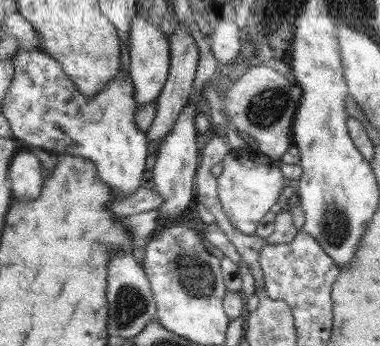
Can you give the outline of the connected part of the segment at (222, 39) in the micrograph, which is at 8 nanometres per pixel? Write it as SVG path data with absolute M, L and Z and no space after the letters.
M230 19L218 22L211 33L210 50L218 63L231 62L239 53L239 29Z

